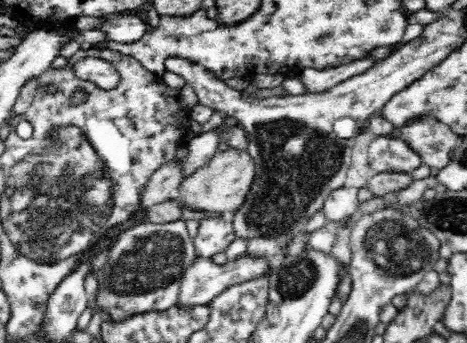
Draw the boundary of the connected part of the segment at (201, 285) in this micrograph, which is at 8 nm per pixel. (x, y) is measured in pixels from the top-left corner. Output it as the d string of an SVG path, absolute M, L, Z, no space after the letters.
M247 253L233 261L227 261L223 265L213 263L212 259L197 256L193 264L187 268L180 279L180 291L177 303L183 303L183 305L208 305L213 298L219 296L226 288L235 284L241 284L245 280L253 280L253 278L261 277L267 272L267 268L269 268L267 258L251 257Z

